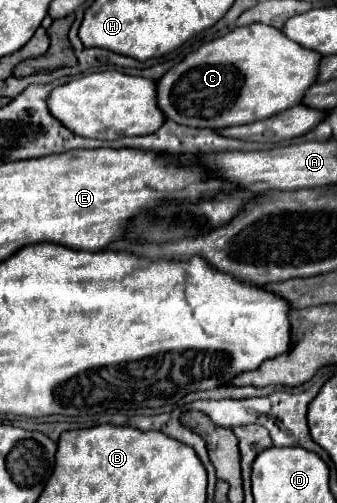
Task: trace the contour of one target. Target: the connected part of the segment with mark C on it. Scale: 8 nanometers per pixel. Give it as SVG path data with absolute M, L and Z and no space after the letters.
M251 24L231 30L229 34L201 44L189 52L179 64L169 68L157 80L157 106L167 120L191 128L229 128L237 124L249 124L265 120L287 108L301 104L307 88L315 84L321 56L313 50L305 50L297 42L285 38L277 28L265 24Z

